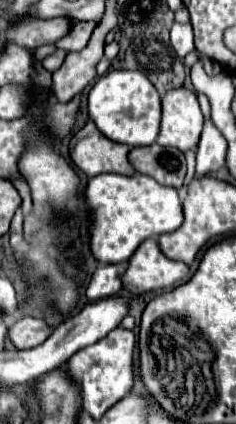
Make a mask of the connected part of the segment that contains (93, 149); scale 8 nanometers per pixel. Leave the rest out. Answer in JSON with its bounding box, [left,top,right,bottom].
[69,120,135,178]

